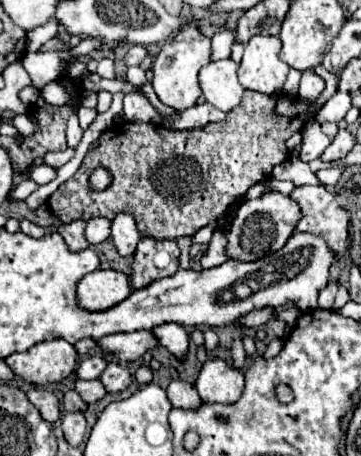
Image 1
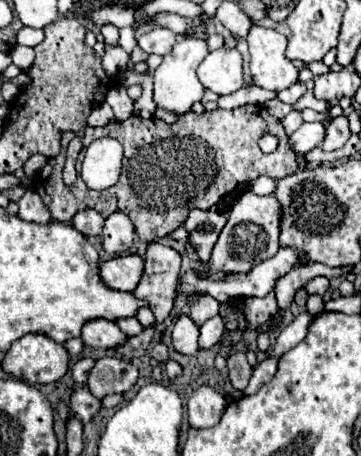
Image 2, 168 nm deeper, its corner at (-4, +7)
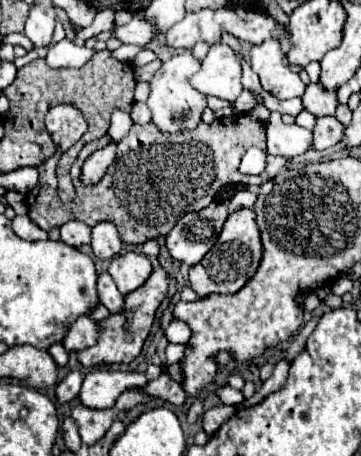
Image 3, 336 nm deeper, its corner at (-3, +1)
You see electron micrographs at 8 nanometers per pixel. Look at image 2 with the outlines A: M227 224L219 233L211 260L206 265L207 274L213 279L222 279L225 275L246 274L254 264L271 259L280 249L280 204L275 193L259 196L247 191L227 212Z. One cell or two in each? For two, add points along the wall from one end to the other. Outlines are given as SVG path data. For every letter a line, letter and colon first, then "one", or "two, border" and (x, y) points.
A: one

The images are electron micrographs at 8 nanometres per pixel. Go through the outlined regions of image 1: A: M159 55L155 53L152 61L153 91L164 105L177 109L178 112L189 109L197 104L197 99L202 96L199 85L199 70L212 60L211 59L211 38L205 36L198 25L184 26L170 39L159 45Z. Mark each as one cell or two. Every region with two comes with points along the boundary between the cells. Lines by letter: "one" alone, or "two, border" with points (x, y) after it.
A: one

